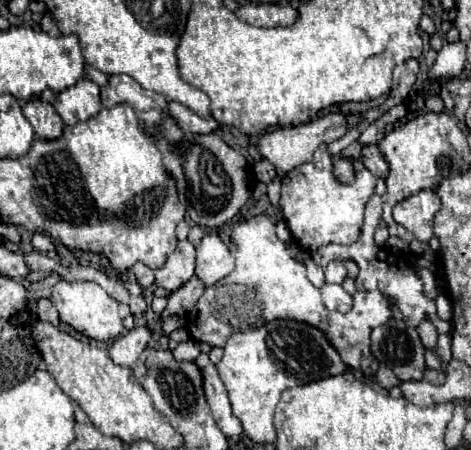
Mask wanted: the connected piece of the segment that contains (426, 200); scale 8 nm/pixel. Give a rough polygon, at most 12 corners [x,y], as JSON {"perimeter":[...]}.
{"perimeter":[[423,190],[393,208],[419,242],[433,236],[441,200]]}

